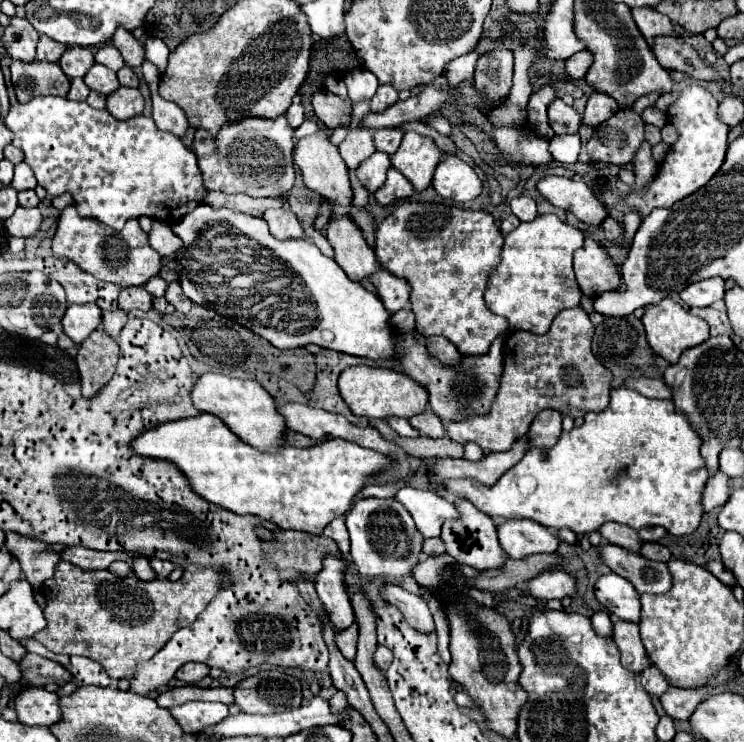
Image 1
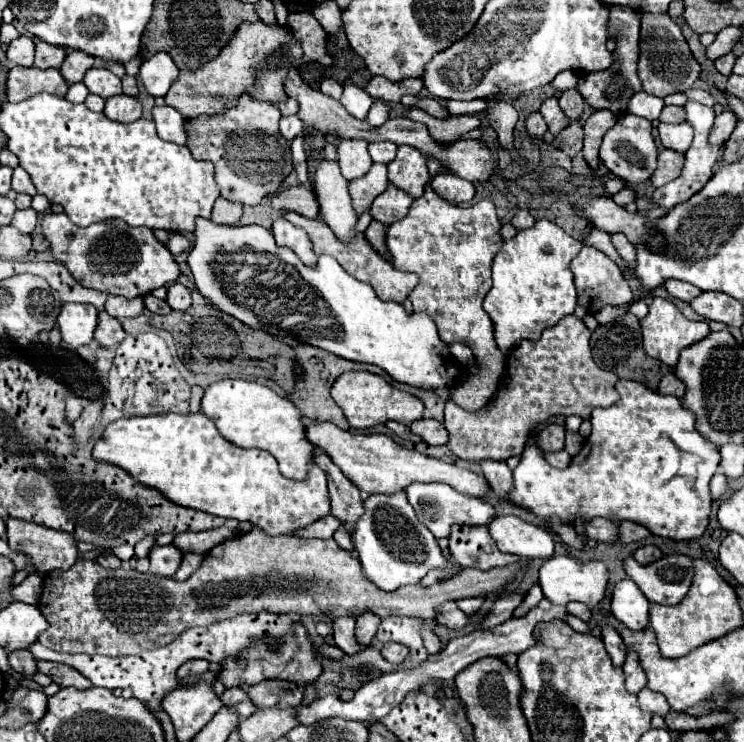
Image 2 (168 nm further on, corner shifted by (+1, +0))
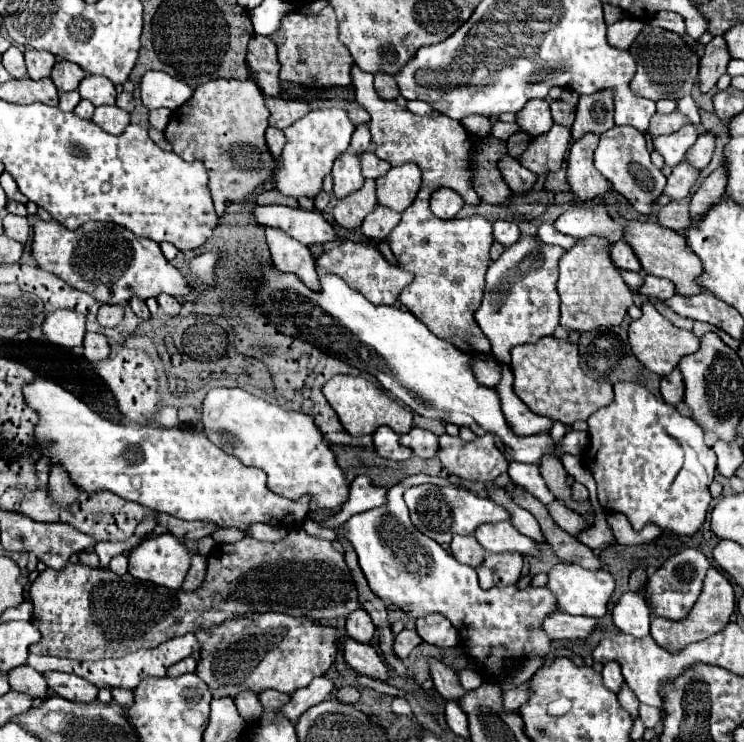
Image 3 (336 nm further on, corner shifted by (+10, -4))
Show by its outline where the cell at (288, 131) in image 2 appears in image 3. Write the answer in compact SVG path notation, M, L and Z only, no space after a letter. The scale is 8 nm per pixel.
M268 127L268 131L266 131L266 143L270 147L270 153L278 159L280 153L282 153L282 149L284 149L284 145L286 145L284 131L276 129L276 127Z

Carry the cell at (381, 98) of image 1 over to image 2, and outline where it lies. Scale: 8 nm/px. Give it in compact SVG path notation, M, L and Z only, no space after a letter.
M379 101L379 103L375 103L375 105L369 109L367 123L369 123L371 127L379 127L379 125L383 125L383 123L387 121L387 117L389 117L389 107L387 107L383 101Z

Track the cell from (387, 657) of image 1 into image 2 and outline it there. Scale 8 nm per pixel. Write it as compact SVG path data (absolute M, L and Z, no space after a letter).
M385 643L383 645L383 649L381 649L381 653L383 653L383 657L389 661L389 663L401 663L401 661L405 661L407 659L407 653L409 653L409 649L405 647L405 645L399 645L399 643Z

